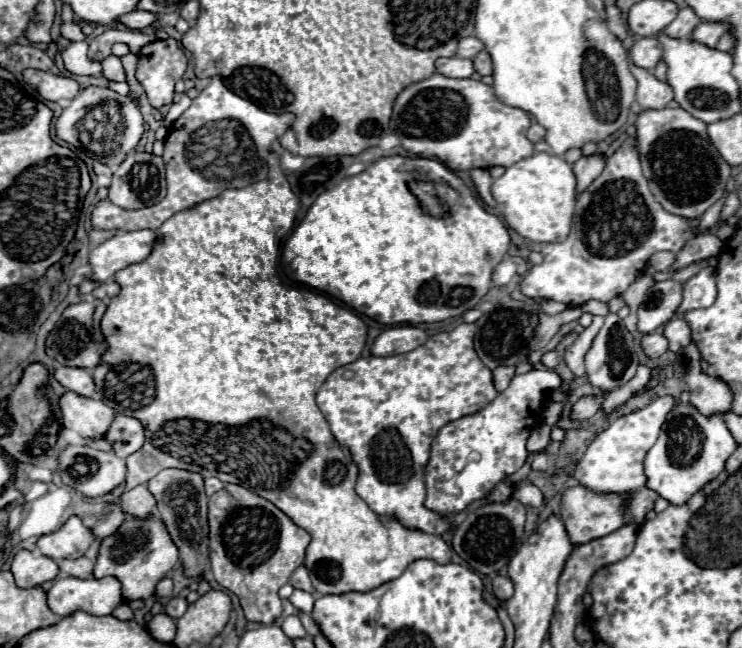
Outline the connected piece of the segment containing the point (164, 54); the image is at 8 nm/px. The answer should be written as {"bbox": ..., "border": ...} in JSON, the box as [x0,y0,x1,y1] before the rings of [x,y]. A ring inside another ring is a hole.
{"bbox":[137,38,187,108],"border":[[[175,38],[155,40],[137,54],[137,80],[145,88],[149,104],[161,108],[173,102],[175,82],[183,78],[187,58]]]}

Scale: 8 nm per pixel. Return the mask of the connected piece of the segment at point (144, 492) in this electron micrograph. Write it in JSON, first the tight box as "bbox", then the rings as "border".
{"bbox":[119,484,155,518],"border":[[[139,484],[127,492],[123,492],[119,496],[119,506],[125,514],[129,516],[137,516],[137,518],[145,518],[149,514],[155,512],[155,498],[151,496],[151,492],[147,490],[145,484]]]}

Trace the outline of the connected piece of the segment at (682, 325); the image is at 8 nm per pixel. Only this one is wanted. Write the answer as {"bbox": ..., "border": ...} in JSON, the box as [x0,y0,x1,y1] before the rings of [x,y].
{"bbox":[663,318,691,352],"border":[[[673,318],[665,324],[663,336],[669,340],[669,350],[677,352],[679,348],[687,346],[687,342],[691,342],[691,330],[687,326],[687,322],[683,318]]]}

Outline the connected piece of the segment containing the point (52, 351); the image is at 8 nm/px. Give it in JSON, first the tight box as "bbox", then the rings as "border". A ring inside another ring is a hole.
{"bbox":[47,300,107,368],"border":[[[101,300],[79,302],[79,304],[65,308],[65,312],[61,314],[59,322],[55,324],[55,328],[51,330],[51,334],[47,338],[47,354],[51,358],[57,358],[57,362],[65,364],[65,366],[95,368],[99,364],[99,358],[105,348],[103,334],[99,330],[99,322],[101,322],[101,316],[105,314],[105,308],[107,306]]]}

